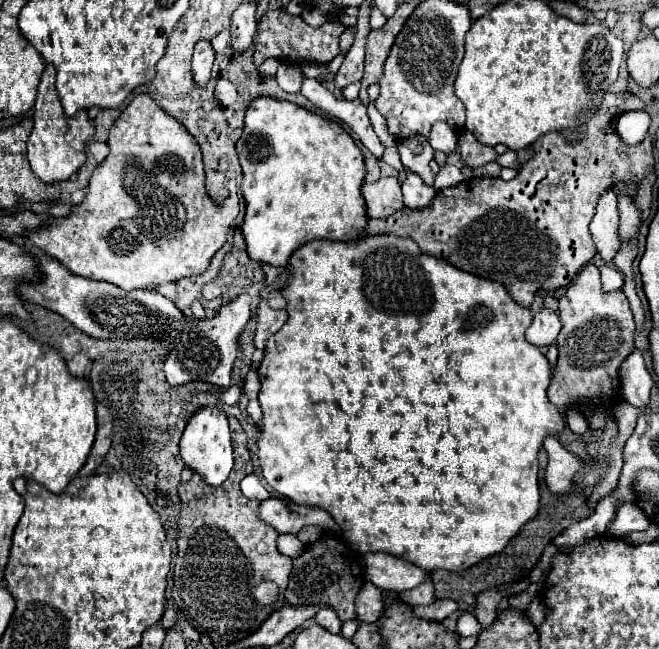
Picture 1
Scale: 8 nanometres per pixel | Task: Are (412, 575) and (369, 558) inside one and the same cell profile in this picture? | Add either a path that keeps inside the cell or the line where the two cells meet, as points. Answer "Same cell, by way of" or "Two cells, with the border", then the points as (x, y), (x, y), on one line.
Same cell, by way of (389, 565)

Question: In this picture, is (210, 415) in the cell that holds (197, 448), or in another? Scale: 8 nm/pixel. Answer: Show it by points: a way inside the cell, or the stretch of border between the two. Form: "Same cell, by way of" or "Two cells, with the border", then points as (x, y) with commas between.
Same cell, by way of (198, 429)

